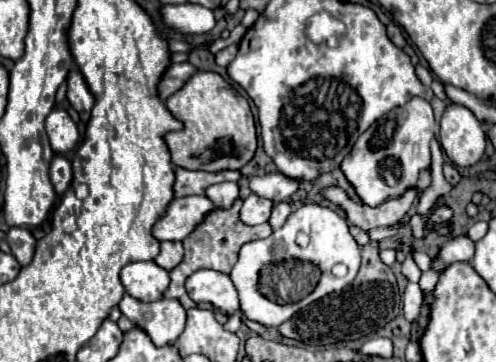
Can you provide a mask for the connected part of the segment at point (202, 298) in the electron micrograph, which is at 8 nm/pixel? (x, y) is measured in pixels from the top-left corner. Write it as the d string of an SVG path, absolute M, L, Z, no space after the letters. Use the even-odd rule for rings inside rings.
M198 270L186 280L186 290L194 302L210 302L224 312L234 312L238 308L238 292L228 274Z

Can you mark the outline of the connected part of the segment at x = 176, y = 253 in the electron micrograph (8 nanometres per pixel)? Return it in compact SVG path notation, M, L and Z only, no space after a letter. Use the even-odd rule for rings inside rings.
M162 242L160 252L154 258L154 262L170 272L172 268L176 268L182 262L182 256L184 256L182 242Z

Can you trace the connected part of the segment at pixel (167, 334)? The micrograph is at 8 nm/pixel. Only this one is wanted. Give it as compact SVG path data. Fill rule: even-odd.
M124 294L118 308L134 326L150 336L154 346L176 344L186 324L186 310L178 300L156 300L146 304Z

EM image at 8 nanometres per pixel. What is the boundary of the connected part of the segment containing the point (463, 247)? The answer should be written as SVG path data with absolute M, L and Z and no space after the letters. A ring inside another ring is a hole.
M450 236L440 248L436 264L446 268L448 264L454 264L460 260L472 260L472 256L474 256L474 242L468 236L458 236L458 238Z

